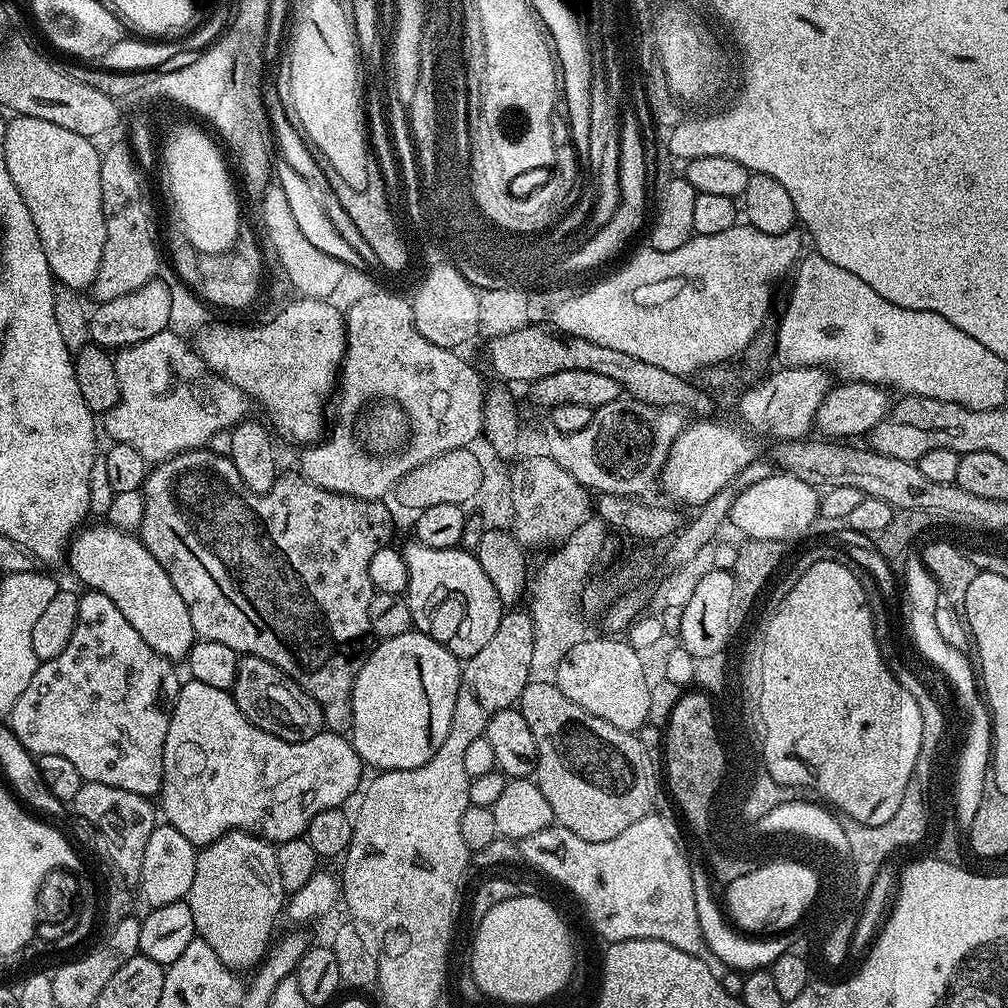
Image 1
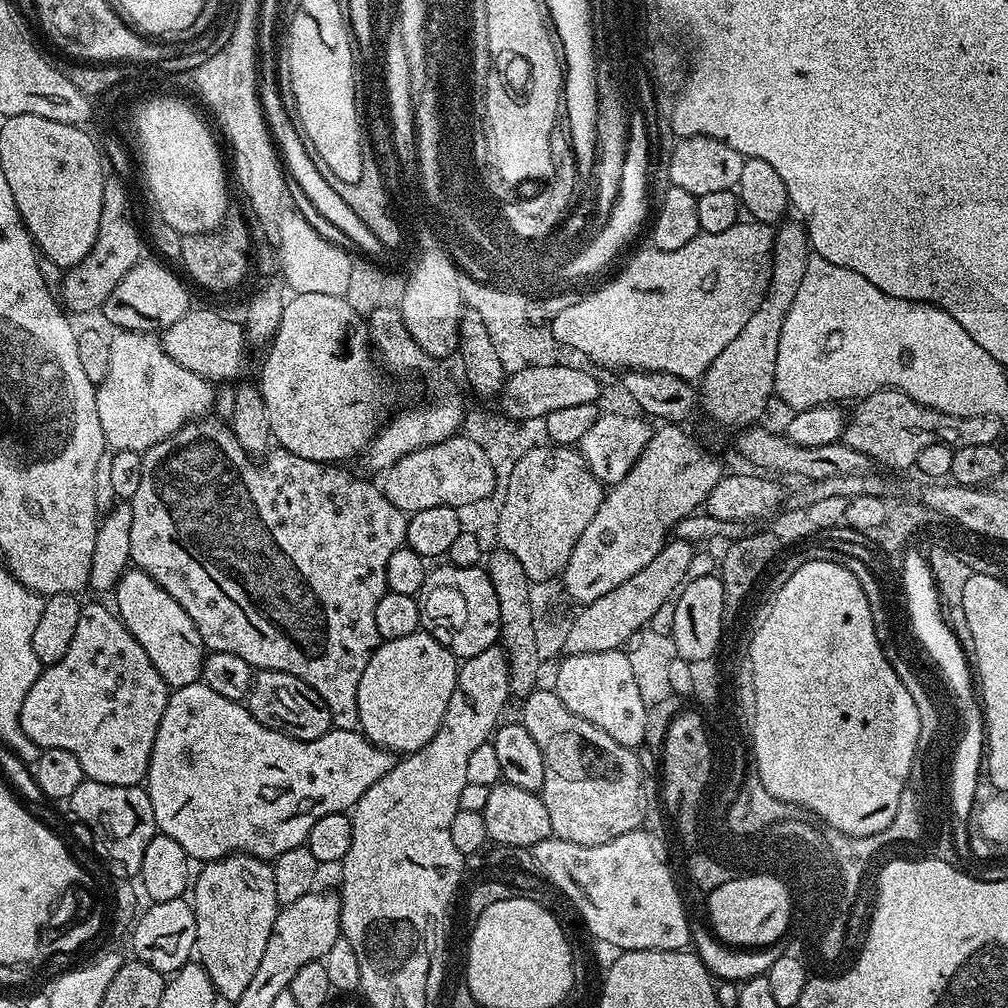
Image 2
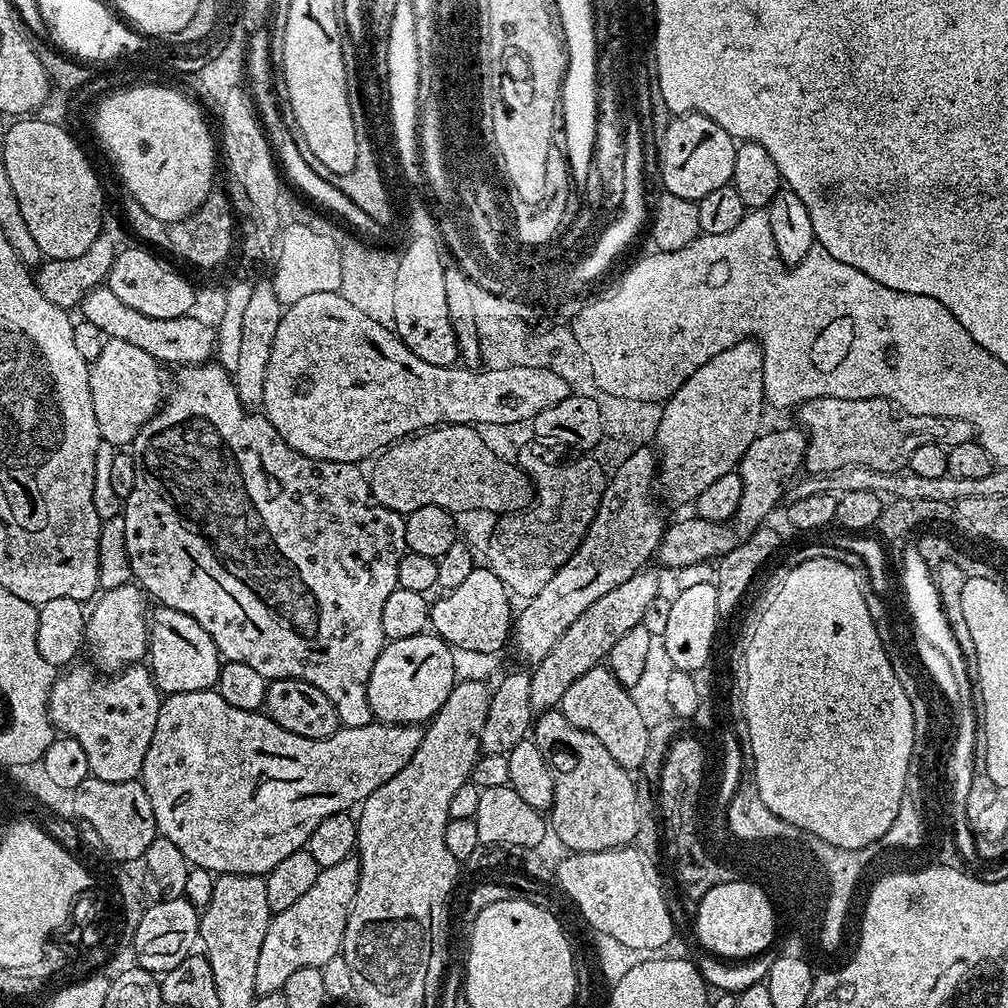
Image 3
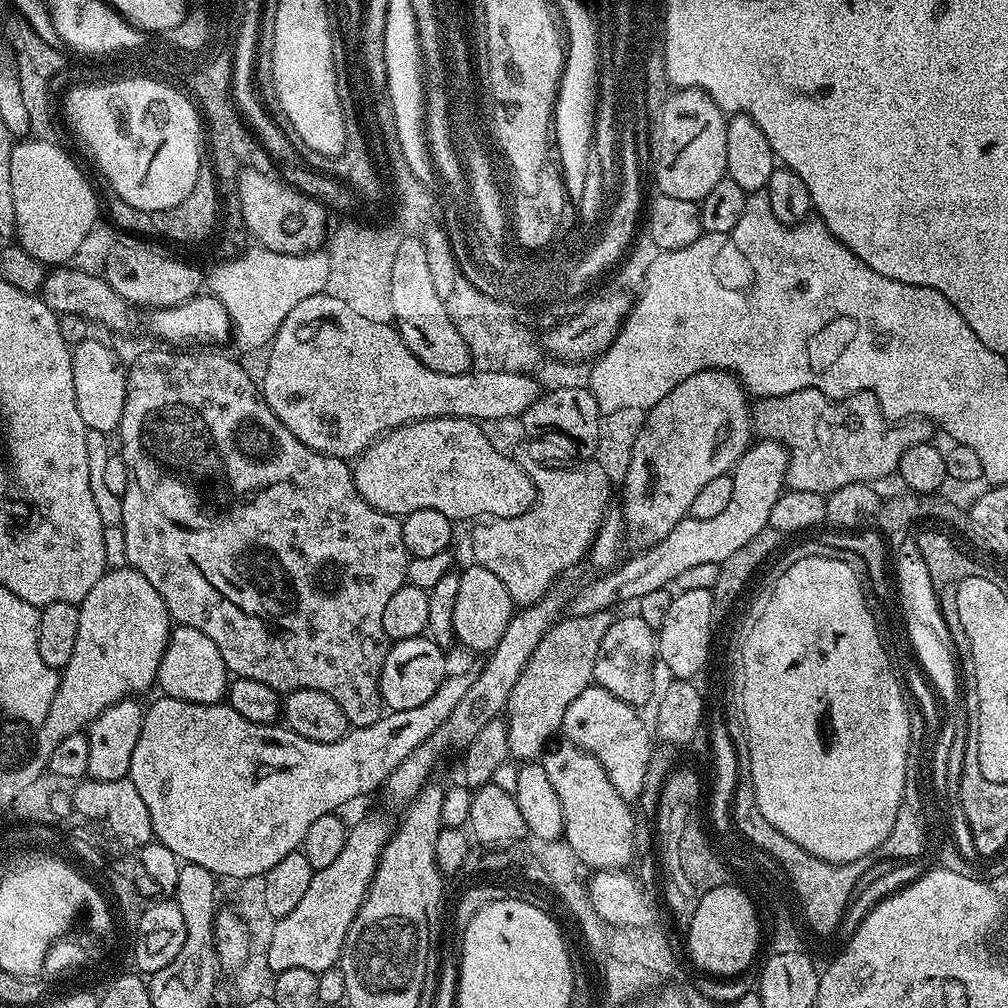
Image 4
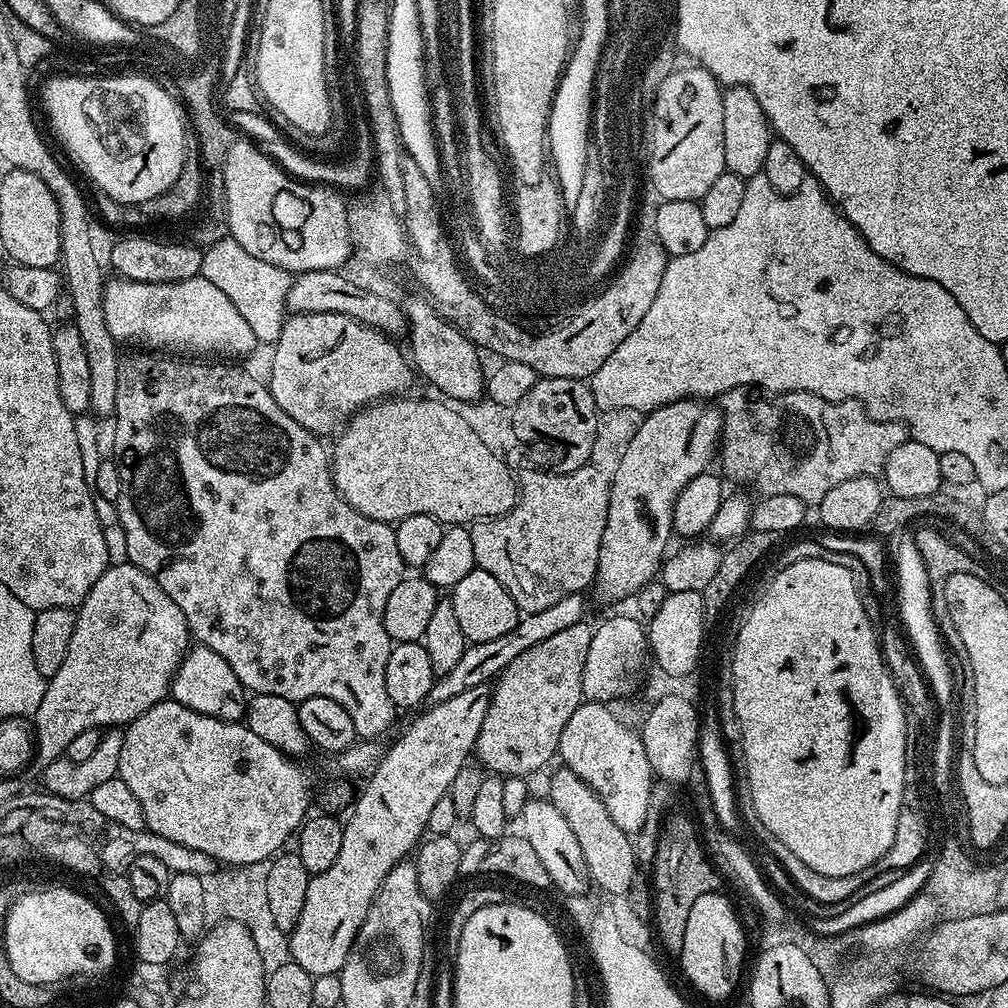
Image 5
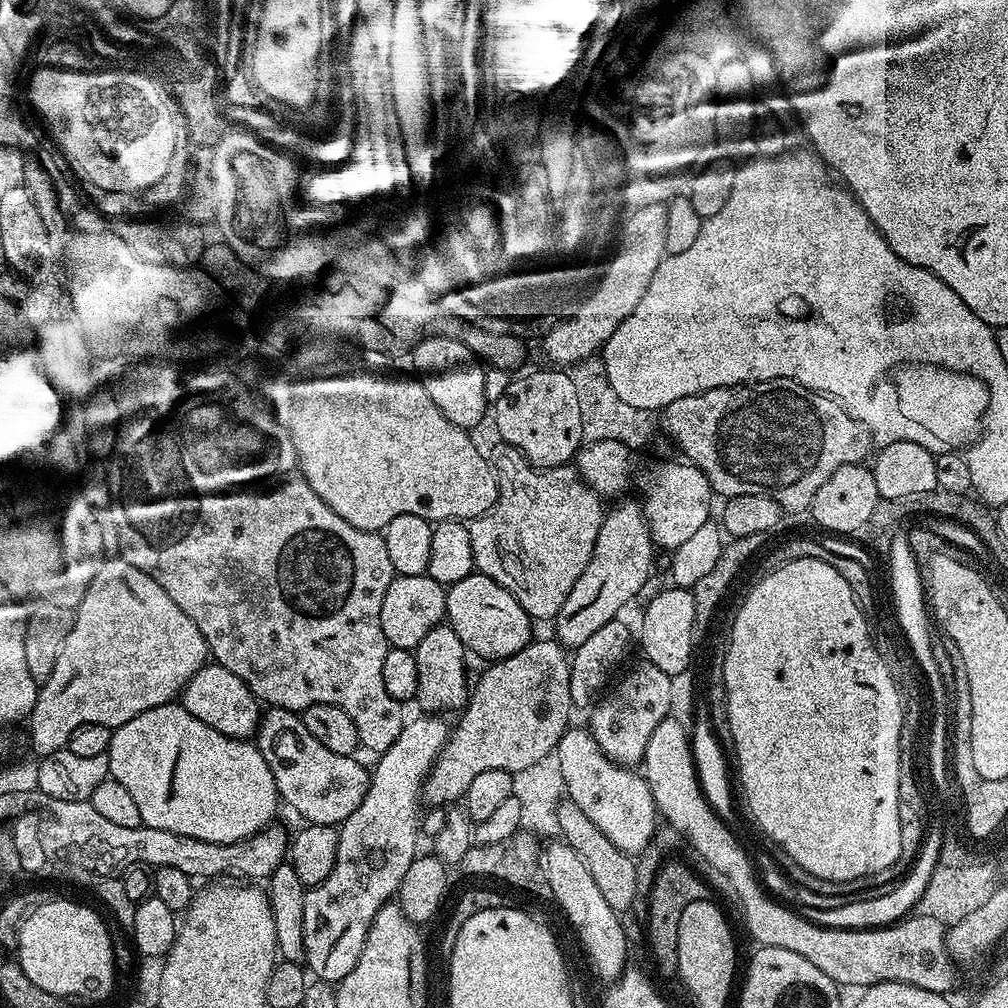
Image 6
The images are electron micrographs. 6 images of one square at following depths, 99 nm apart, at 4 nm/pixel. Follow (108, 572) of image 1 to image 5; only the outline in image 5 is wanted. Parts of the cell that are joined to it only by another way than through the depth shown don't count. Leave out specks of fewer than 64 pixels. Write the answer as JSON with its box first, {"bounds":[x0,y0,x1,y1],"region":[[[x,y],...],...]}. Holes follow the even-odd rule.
{"bounds":[170,643,246,722],"region":[[[202,643],[189,647],[184,661],[178,666],[175,678],[172,679],[170,696],[182,706],[210,718],[240,722],[246,716],[246,690],[242,682],[238,682],[238,674],[230,670],[226,658],[214,654],[214,650]]]}

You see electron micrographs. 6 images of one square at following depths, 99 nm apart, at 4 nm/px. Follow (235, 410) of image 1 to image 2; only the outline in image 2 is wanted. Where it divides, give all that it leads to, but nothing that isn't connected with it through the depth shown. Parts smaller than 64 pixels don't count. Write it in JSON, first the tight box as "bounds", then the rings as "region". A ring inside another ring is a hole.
{"bounds":[96,330,216,454],"region":[[[116,330],[111,333],[108,345],[110,370],[106,370],[106,378],[97,387],[96,405],[98,422],[102,422],[104,442],[109,449],[118,452],[134,450],[143,454],[150,446],[170,438],[183,424],[191,424],[193,420],[207,417],[211,413],[208,411],[216,400],[216,392],[212,389],[215,387],[198,374],[194,374],[194,370],[178,366],[178,362],[174,362],[174,358],[166,354],[163,343],[155,335]]]}

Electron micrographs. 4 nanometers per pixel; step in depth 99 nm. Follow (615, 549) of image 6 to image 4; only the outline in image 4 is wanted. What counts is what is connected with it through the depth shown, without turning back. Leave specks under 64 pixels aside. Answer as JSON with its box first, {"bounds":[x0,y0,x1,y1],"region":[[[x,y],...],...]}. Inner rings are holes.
{"bounds":[622,368,753,550],"region":[[[707,368],[705,372],[695,372],[690,374],[690,378],[678,382],[678,386],[674,386],[662,402],[647,409],[644,425],[630,454],[628,469],[622,477],[622,515],[627,543],[637,544],[635,547],[643,550],[662,542],[662,538],[666,538],[666,534],[670,534],[670,530],[674,530],[674,526],[678,526],[678,522],[691,513],[694,498],[702,494],[702,486],[708,485],[713,478],[731,473],[753,436],[750,396],[740,383],[739,376],[722,372],[719,368]]]}

